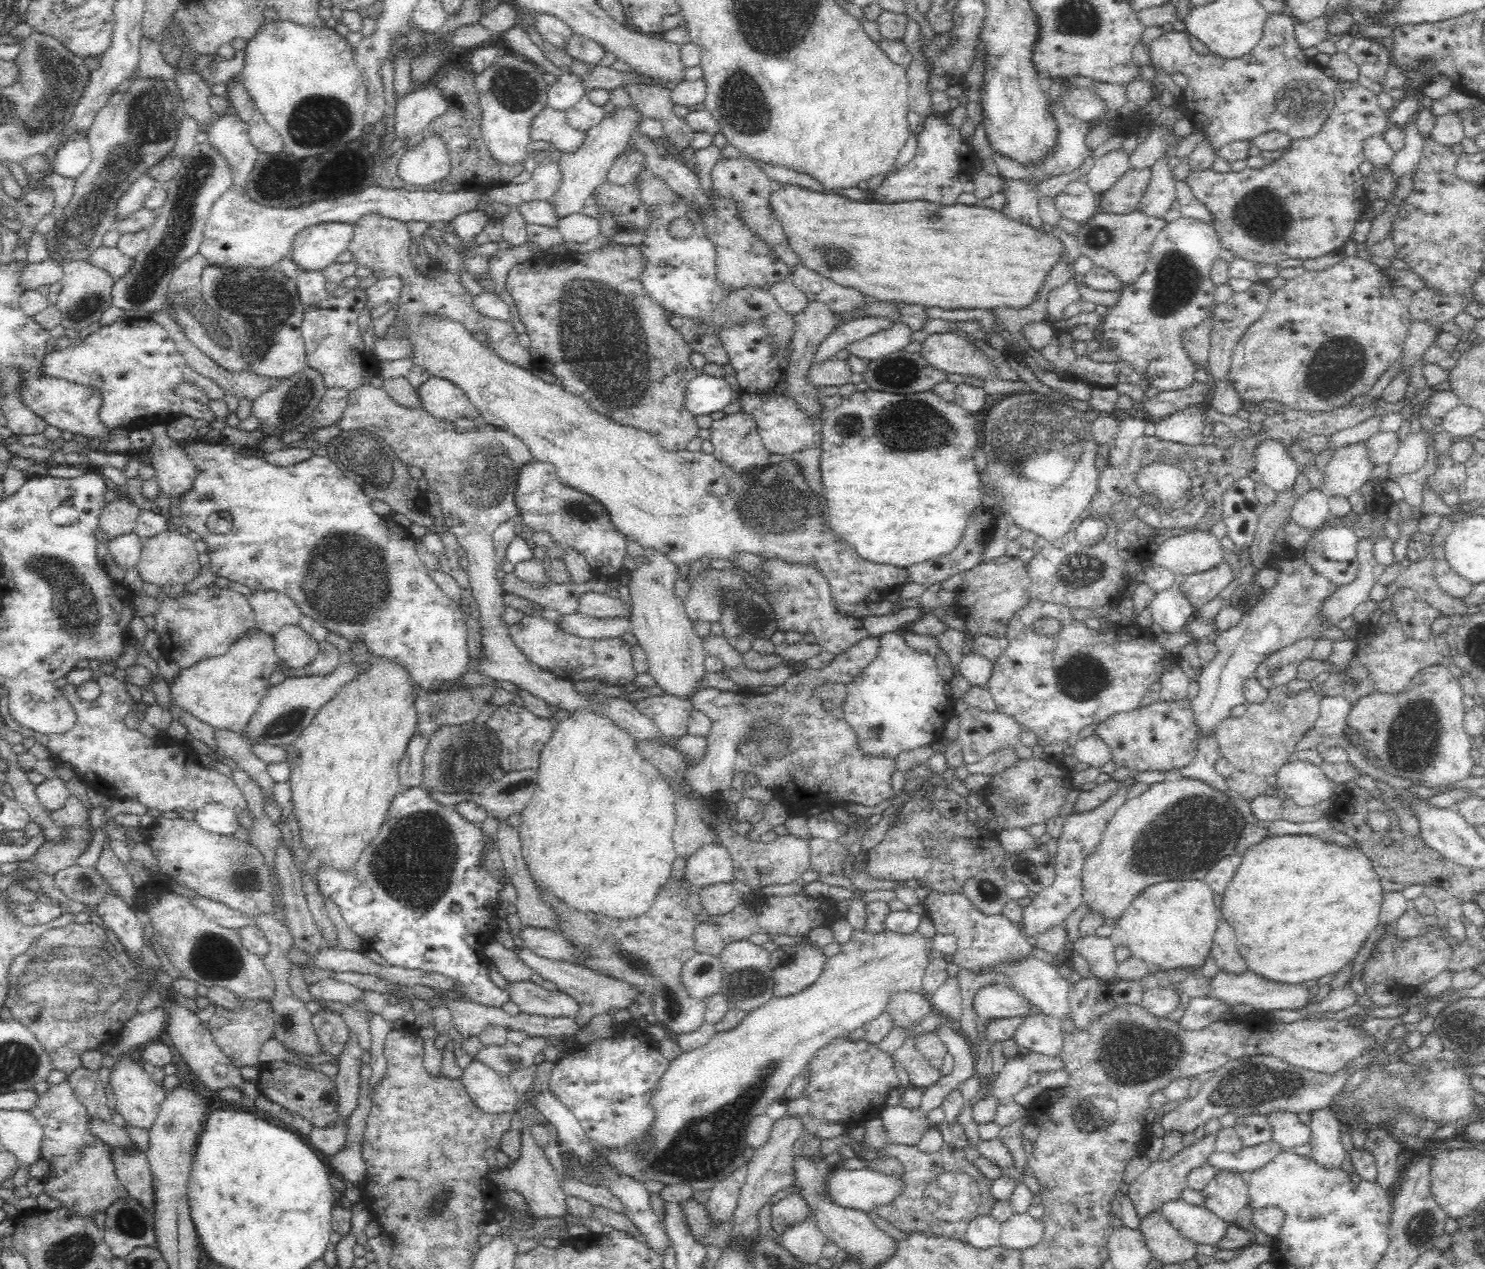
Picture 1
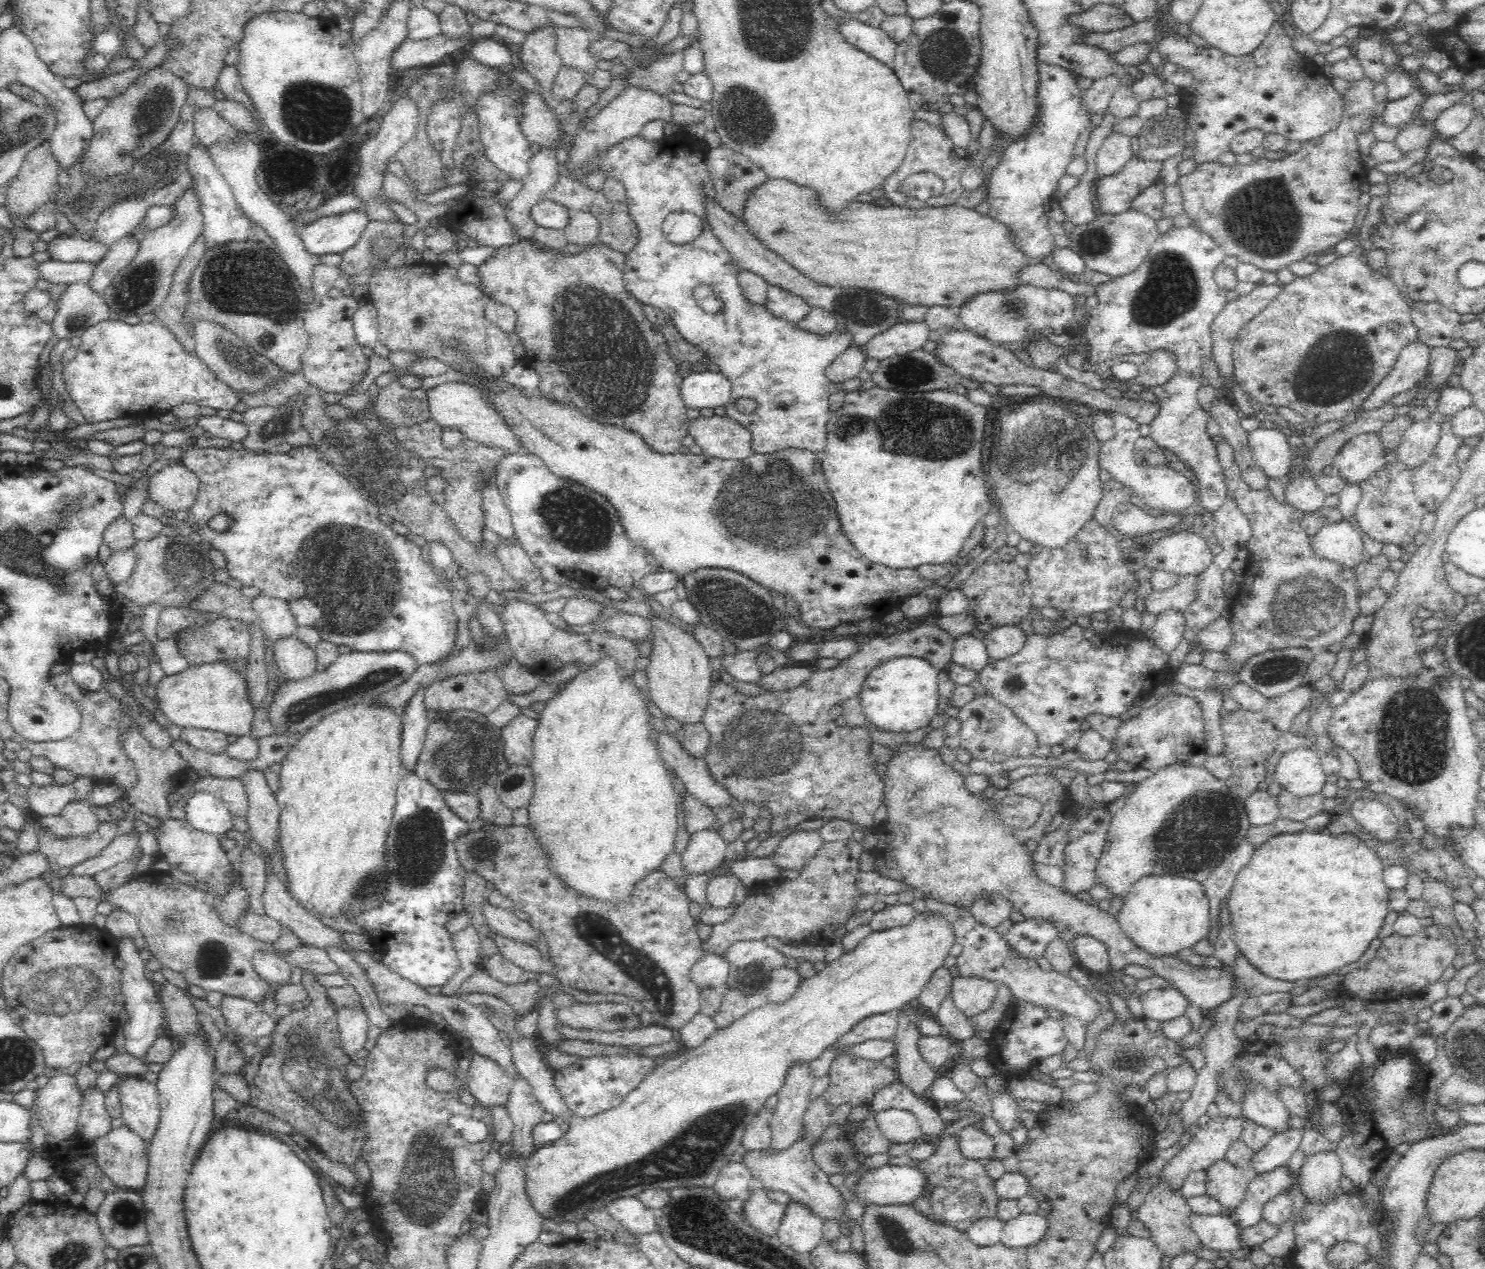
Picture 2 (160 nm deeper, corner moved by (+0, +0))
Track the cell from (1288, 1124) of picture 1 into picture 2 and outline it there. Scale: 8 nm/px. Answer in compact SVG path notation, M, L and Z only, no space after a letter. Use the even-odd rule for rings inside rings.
M1252 1088L1244 1098L1243 1117L1275 1133L1290 1131L1290 1112L1280 1096L1265 1088Z

